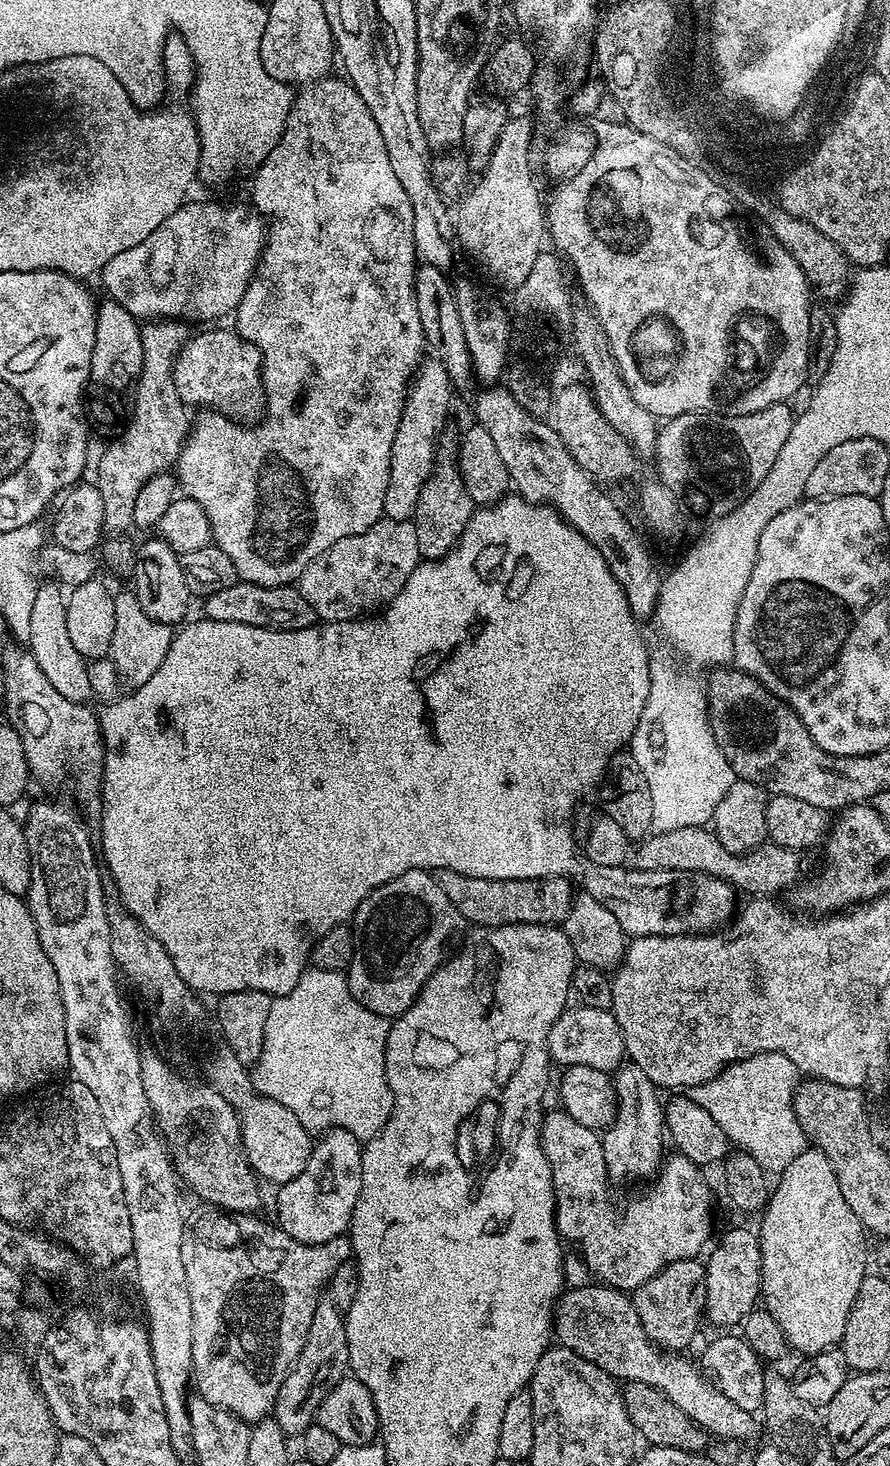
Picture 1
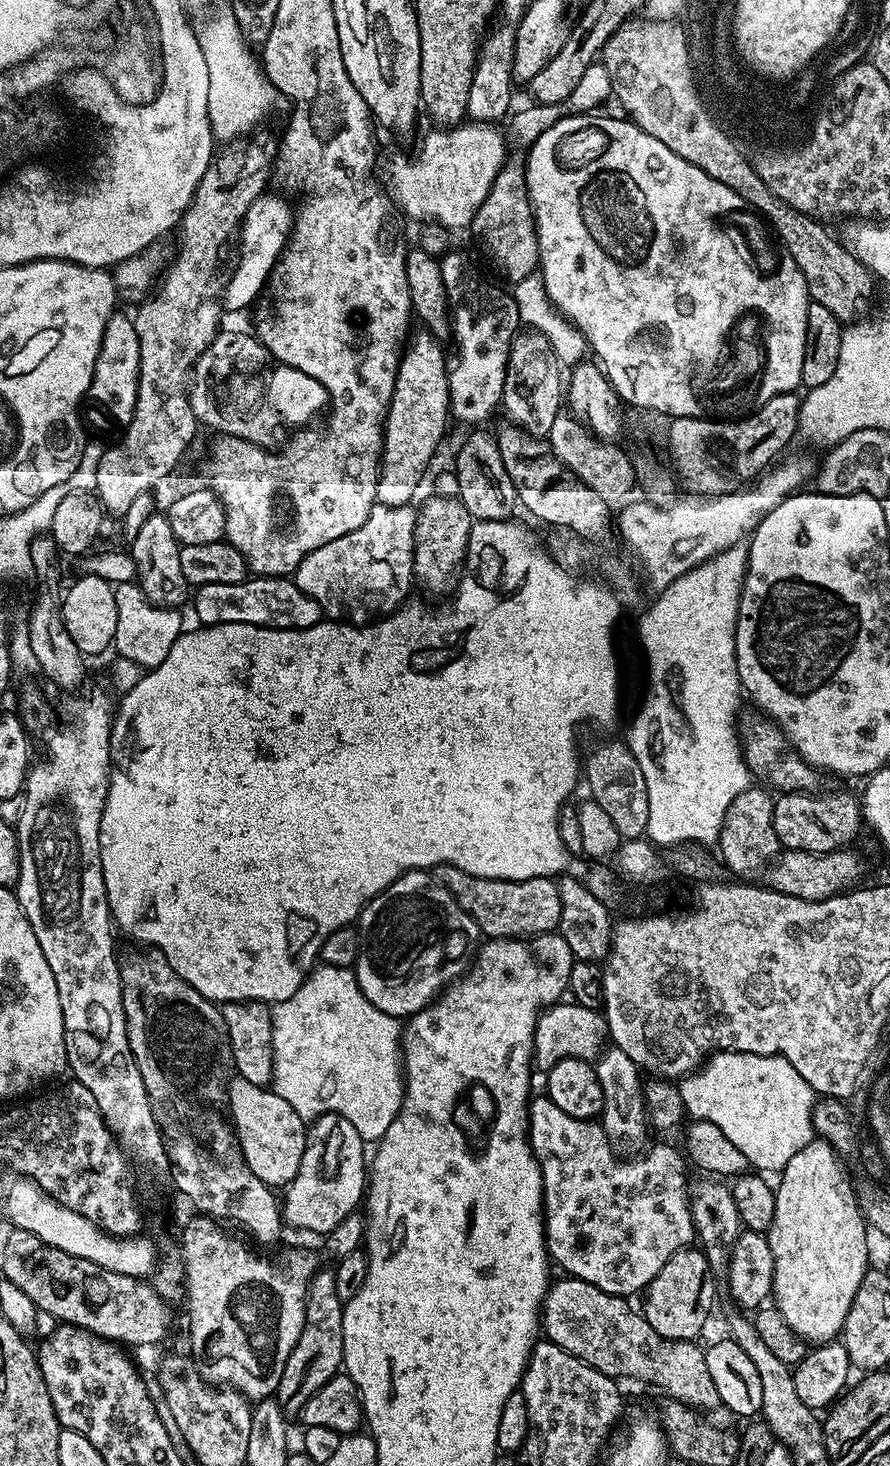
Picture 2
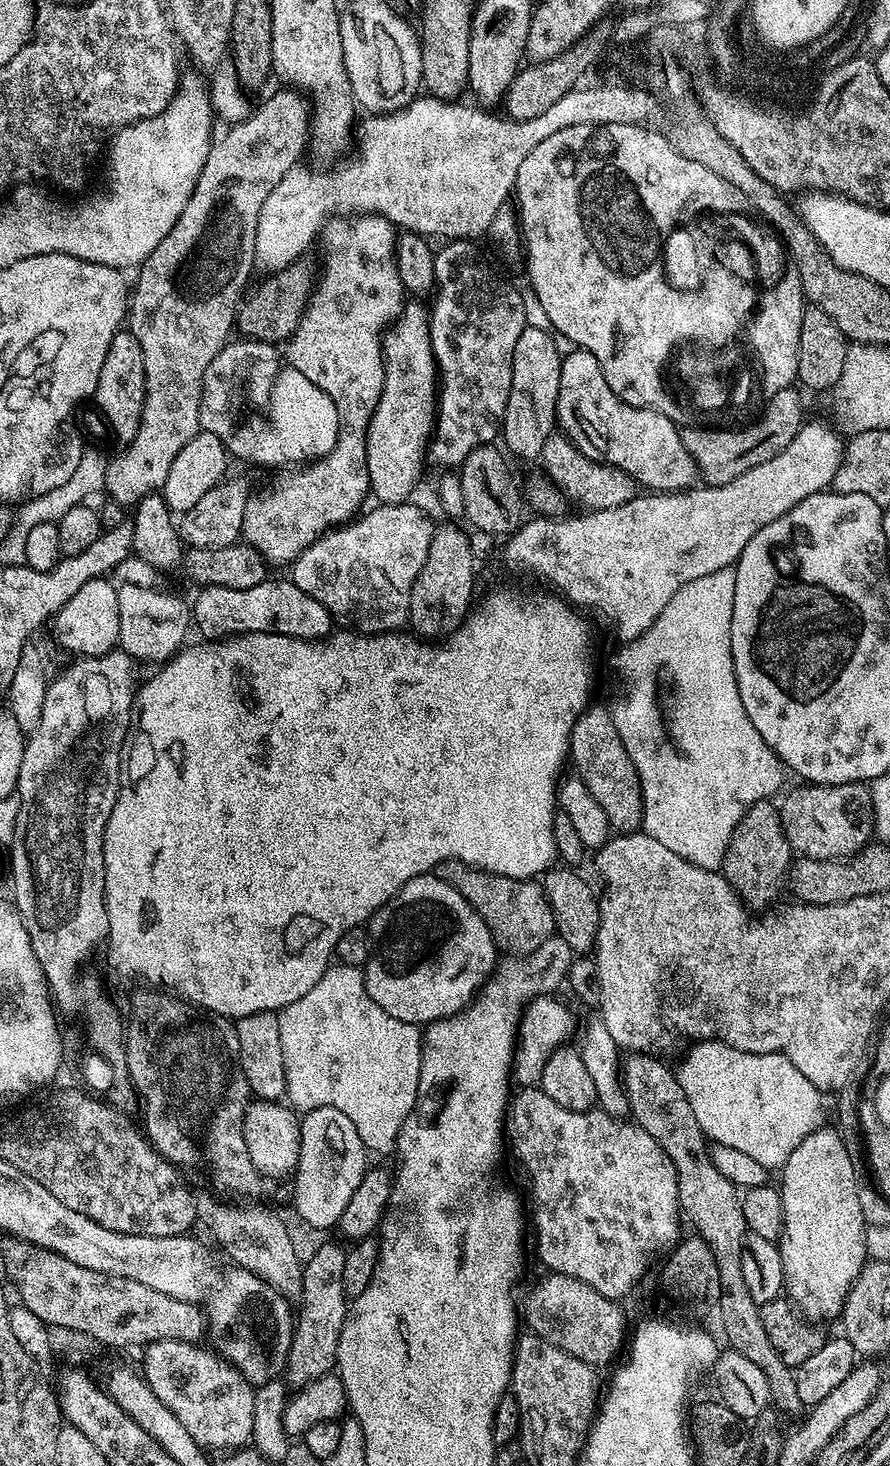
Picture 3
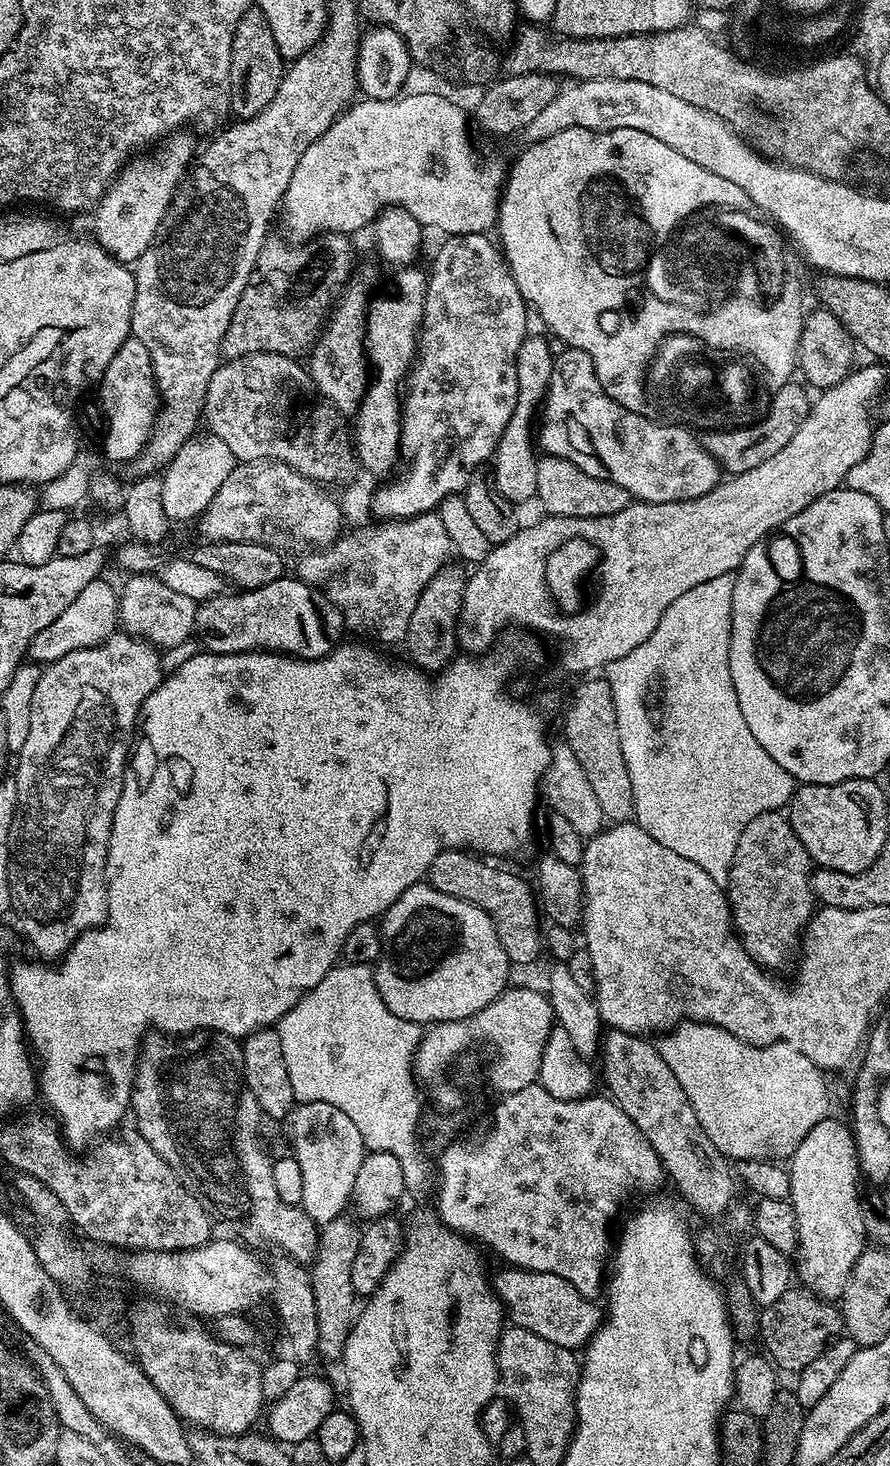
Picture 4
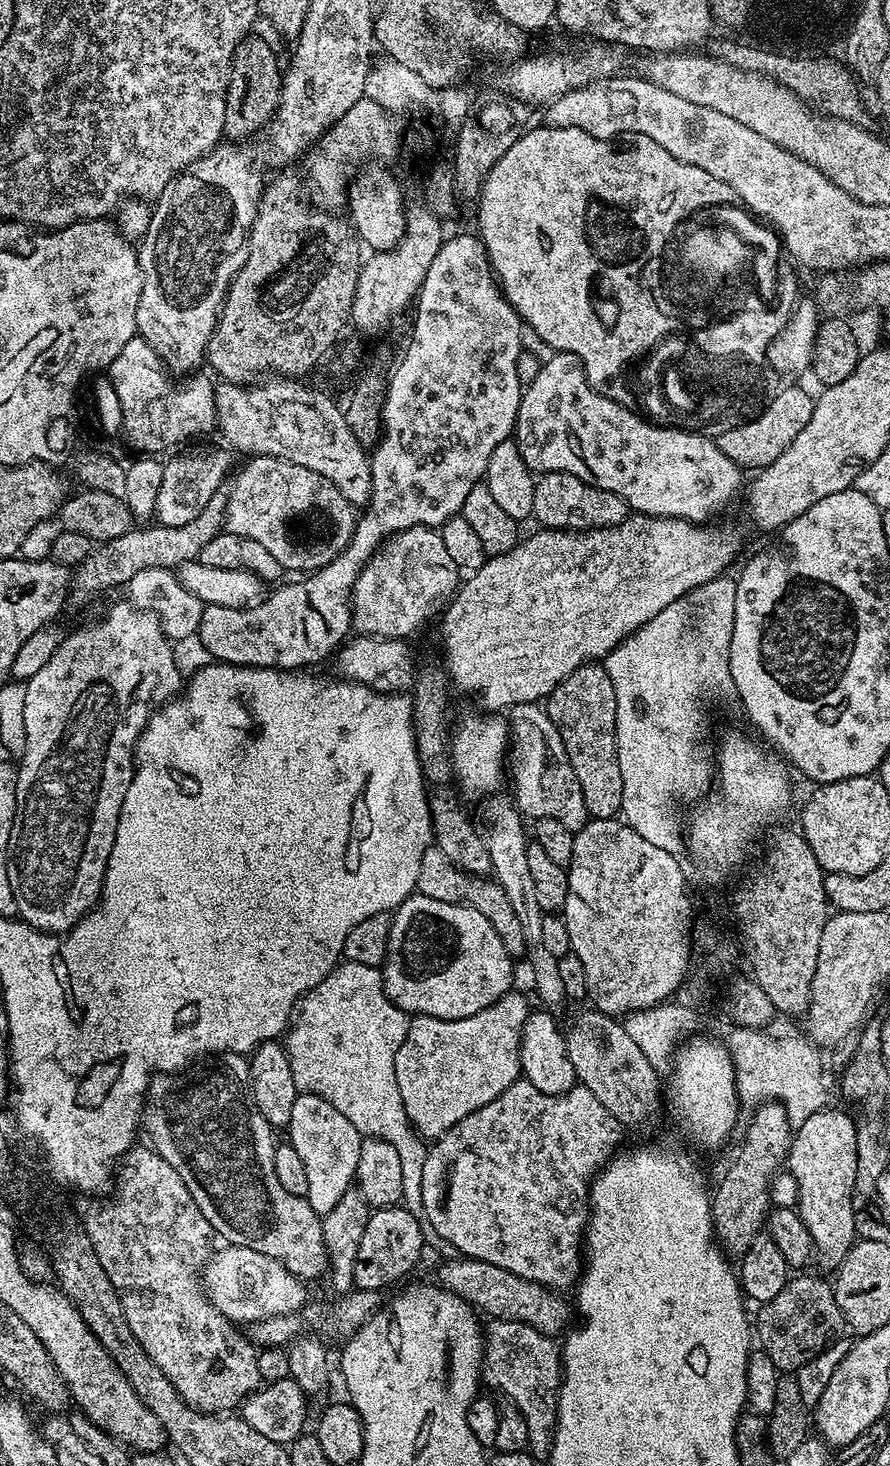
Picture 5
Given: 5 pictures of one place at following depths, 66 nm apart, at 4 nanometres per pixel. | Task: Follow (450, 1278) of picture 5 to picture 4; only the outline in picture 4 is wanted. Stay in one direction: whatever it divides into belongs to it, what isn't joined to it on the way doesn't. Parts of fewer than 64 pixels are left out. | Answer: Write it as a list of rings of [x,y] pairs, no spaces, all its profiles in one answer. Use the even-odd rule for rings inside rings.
[[[508,1266],[493,1277],[492,1288],[515,1327],[528,1329],[540,1338],[563,1348],[583,1349],[604,1321],[601,1305],[599,1308],[593,1299],[583,1296],[556,1274],[527,1272],[522,1268]]]

